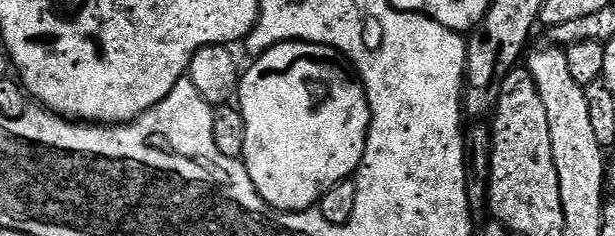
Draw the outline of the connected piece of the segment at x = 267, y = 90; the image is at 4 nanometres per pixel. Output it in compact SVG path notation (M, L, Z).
M287 41L281 45L275 45L270 51L259 54L253 61L256 62L249 69L247 66L243 70L238 94L238 108L246 123L246 147L242 160L258 195L262 195L262 199L266 199L266 203L270 207L274 207L281 213L300 213L305 211L304 209L310 208L311 205L313 208L319 202L321 193L334 187L340 181L349 180L359 170L360 161L364 158L368 128L372 122L372 112L368 106L368 92L350 72L349 66L345 64L344 54L325 45L311 45L308 41Z

